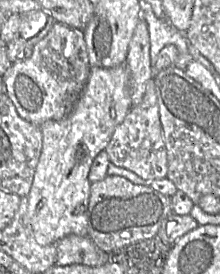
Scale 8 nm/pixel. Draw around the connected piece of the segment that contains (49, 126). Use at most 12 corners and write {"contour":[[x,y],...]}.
{"contour":[[125,64],[91,67],[40,125],[38,244],[88,236],[90,167],[131,108]]}

